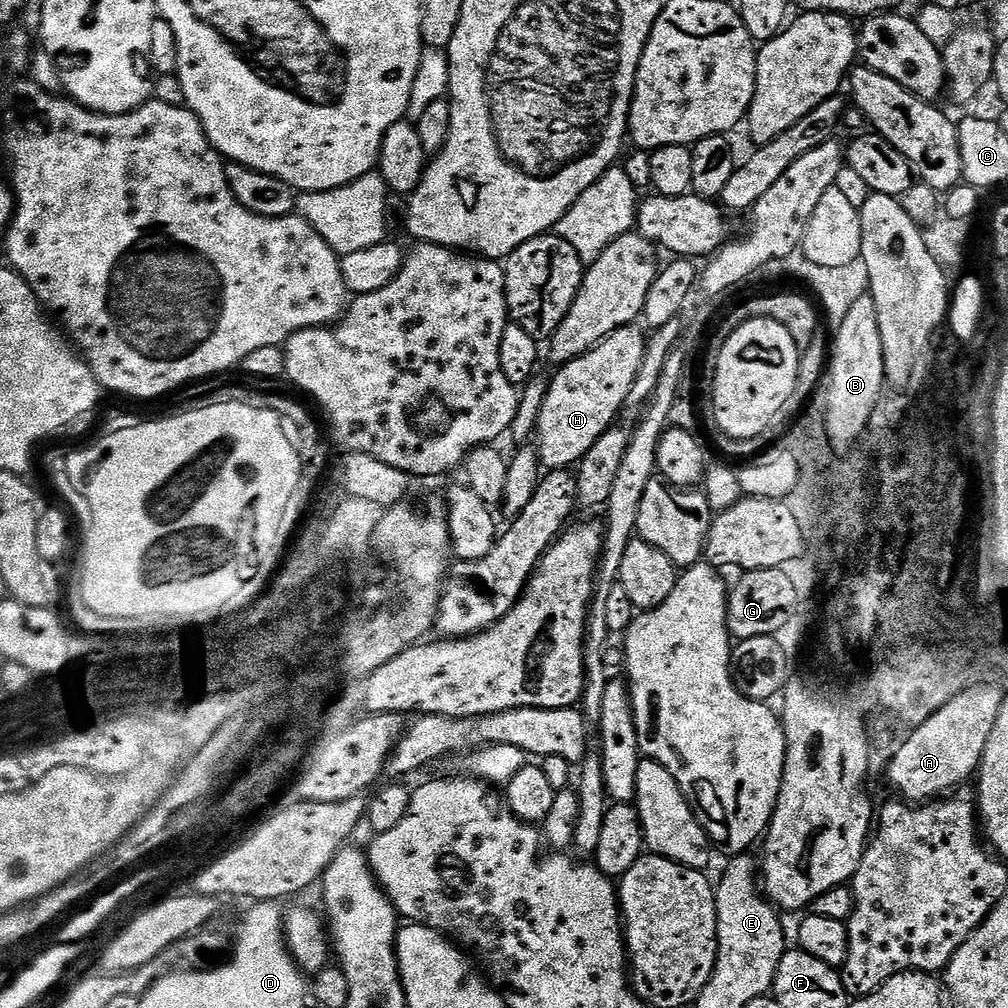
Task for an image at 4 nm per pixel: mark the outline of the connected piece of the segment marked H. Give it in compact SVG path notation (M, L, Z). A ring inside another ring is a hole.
M636 326L620 328L609 334L601 344L595 344L586 354L571 360L569 364L559 365L557 372L560 373L556 378L553 377L548 385L548 393L542 404L534 435L540 462L545 469L568 470L579 465L590 446L594 446L594 442L602 438L604 431L617 423L616 415L625 411L624 403L630 394L630 388L634 386L634 380L638 378L645 345L646 336L640 333Z

